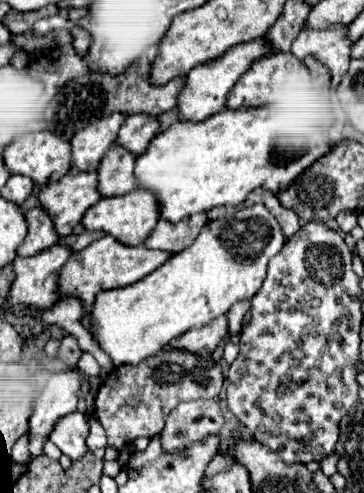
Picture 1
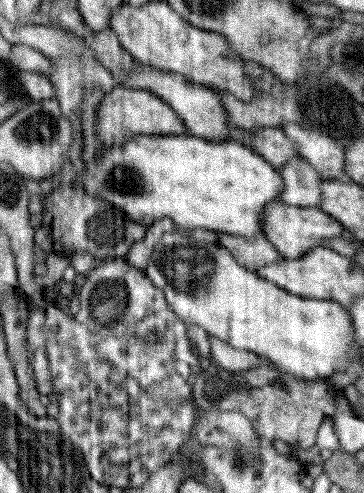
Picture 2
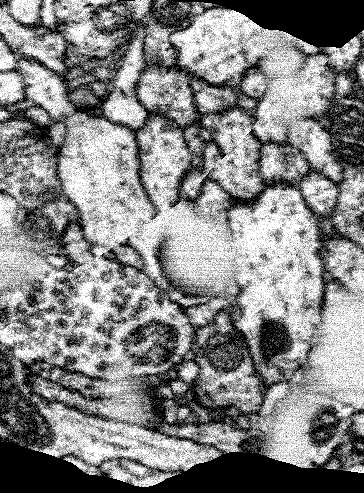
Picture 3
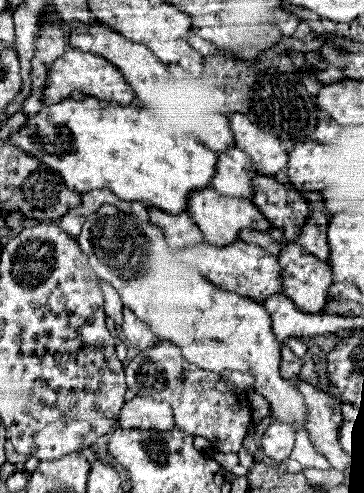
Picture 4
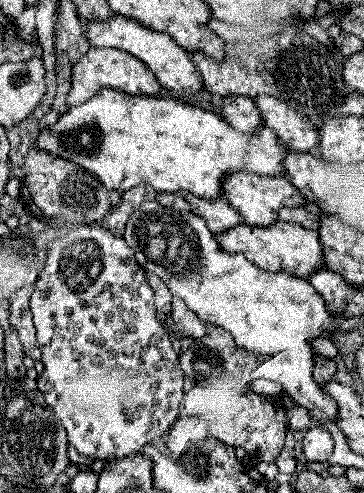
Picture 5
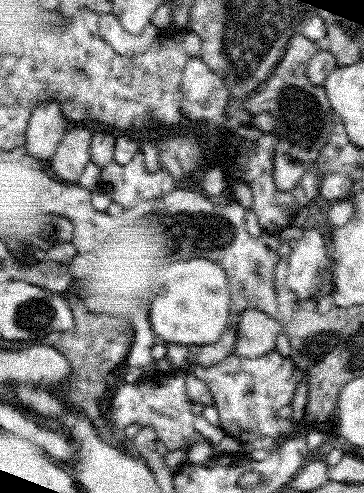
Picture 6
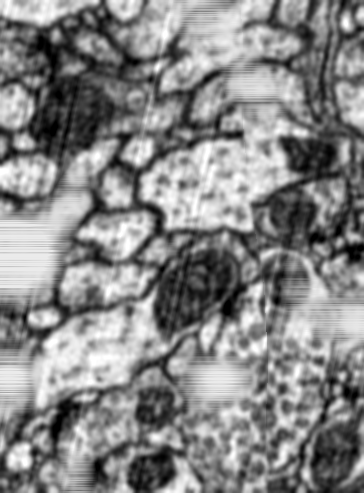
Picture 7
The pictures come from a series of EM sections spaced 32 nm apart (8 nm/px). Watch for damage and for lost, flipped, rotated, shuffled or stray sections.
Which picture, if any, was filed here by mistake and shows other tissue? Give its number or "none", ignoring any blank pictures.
6

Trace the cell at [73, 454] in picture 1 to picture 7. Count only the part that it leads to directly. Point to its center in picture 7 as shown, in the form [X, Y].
[20, 459]

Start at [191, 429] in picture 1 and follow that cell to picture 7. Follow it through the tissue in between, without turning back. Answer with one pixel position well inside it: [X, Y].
[166, 438]

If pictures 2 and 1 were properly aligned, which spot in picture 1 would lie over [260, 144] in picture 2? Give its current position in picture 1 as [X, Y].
[155, 127]

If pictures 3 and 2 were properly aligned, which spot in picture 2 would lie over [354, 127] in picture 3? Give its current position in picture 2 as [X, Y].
[336, 112]

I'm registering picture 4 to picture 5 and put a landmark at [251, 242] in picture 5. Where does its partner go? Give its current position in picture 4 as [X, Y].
[206, 258]

